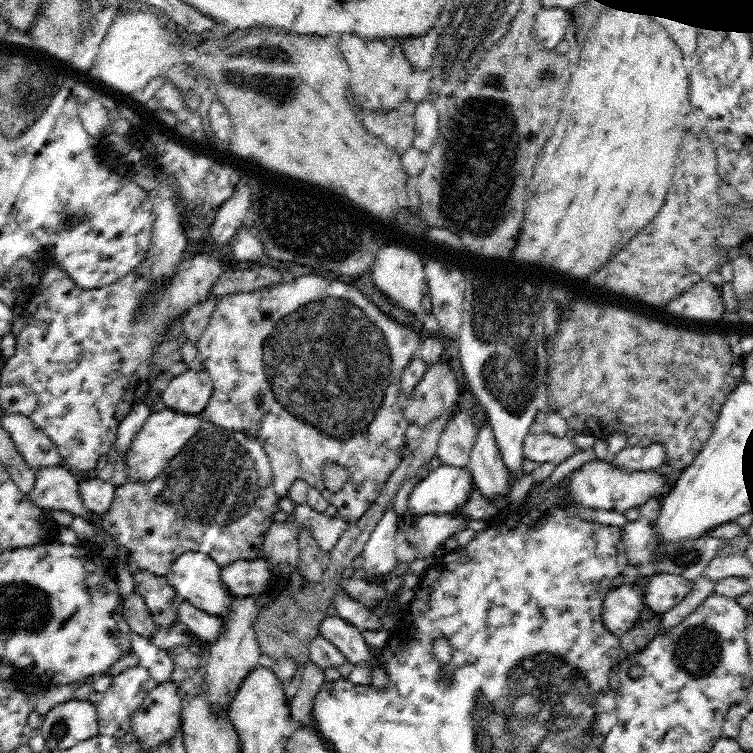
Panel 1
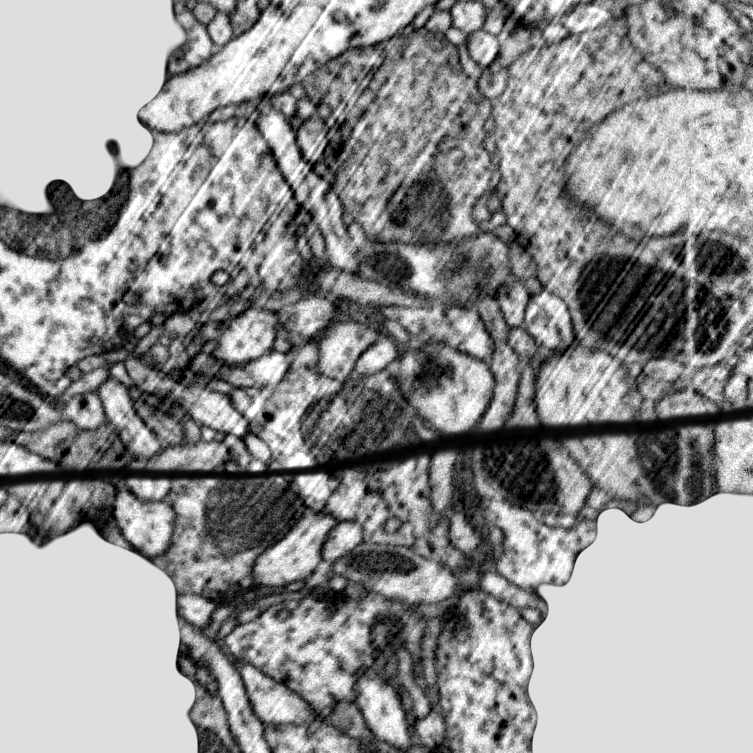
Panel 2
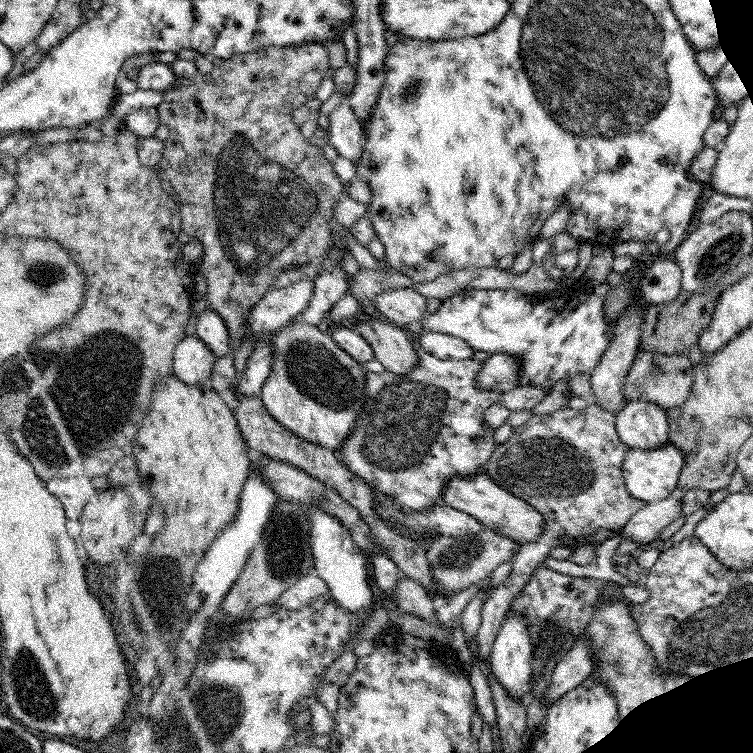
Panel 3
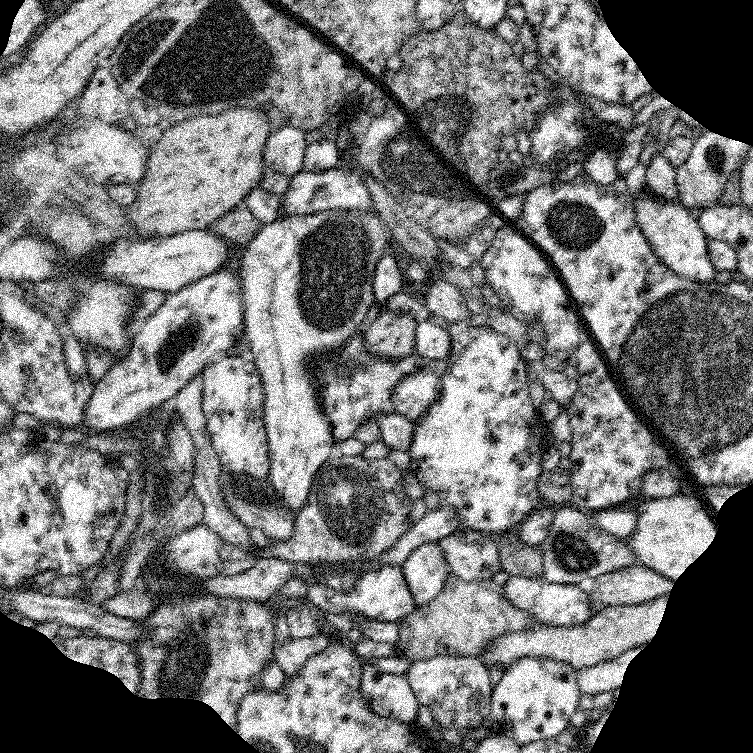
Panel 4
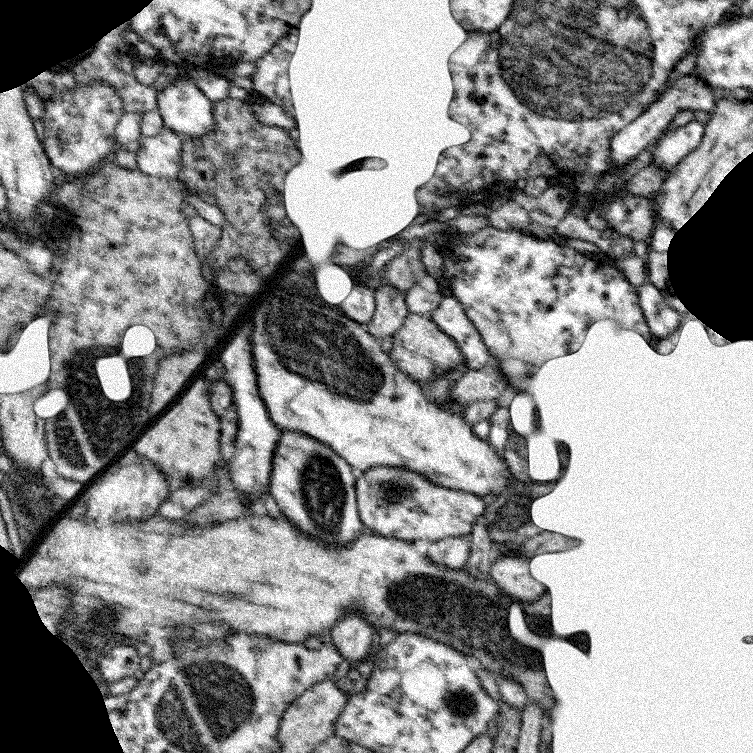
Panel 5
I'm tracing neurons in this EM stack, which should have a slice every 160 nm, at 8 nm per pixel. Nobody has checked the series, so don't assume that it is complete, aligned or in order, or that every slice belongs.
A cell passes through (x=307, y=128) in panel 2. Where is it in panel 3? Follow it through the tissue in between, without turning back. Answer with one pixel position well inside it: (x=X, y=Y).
(x=349, y=138)

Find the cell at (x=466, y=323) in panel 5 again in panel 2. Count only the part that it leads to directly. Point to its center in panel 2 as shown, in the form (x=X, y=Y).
(x=210, y=409)

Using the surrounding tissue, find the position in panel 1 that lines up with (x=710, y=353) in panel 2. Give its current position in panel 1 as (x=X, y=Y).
(x=452, y=67)

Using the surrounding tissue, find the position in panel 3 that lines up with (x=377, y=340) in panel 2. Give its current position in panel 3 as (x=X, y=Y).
(x=347, y=335)

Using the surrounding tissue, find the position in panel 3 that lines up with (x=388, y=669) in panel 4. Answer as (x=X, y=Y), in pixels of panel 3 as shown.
(x=714, y=512)

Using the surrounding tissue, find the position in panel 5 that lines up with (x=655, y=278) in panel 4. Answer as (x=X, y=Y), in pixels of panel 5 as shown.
(x=474, y=48)

